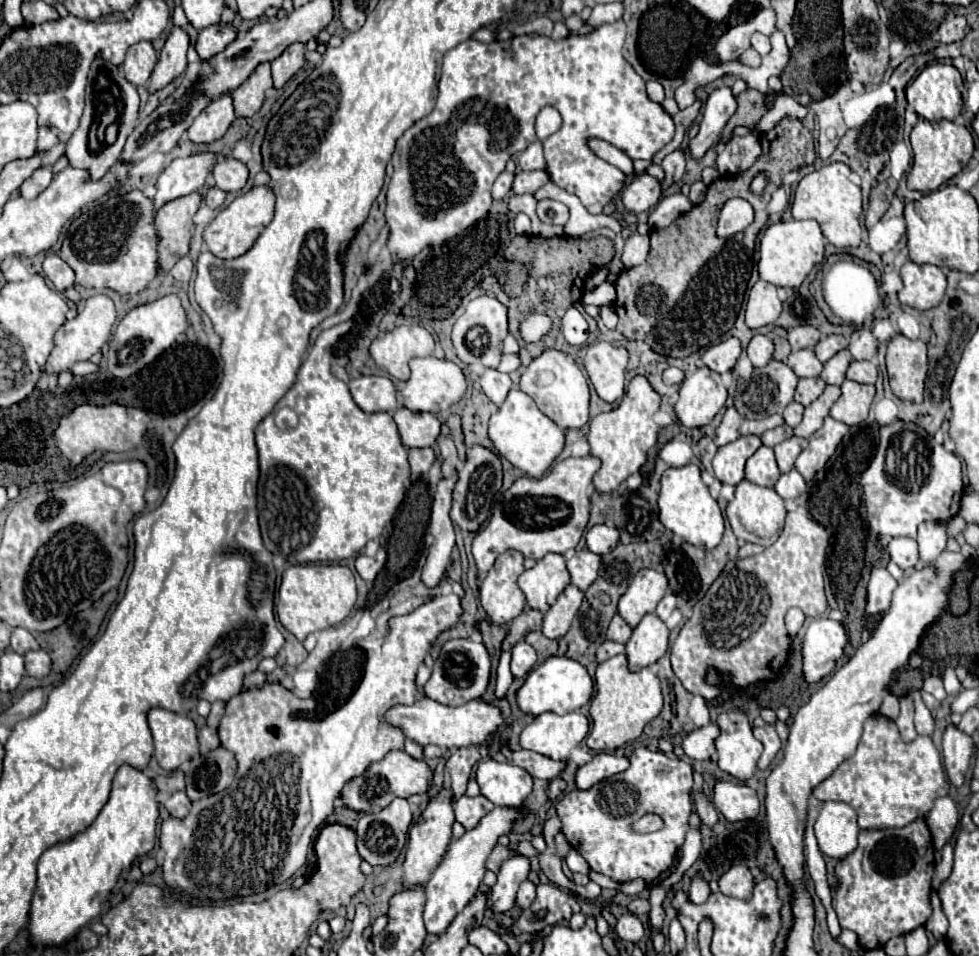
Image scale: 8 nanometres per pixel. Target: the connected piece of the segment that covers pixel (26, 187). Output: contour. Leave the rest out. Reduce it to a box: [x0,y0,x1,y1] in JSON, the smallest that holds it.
[20,168,52,198]

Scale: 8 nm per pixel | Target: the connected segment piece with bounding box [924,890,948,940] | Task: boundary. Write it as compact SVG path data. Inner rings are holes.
M936 890L932 892L930 900L932 900L932 908L934 908L934 910L932 910L932 916L928 918L928 922L926 922L924 926L926 926L926 930L930 930L930 932L934 934L936 940L944 940L944 936L946 936L946 928L948 928L948 922L946 922L946 916L942 914L940 898L938 898Z

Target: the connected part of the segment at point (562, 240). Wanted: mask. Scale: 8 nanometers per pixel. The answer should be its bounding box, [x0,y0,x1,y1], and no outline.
[482,236,614,320]

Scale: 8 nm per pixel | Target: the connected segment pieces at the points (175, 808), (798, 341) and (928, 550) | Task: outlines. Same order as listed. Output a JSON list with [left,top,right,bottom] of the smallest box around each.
[[164,792,190,818],[788,326,820,350],[918,522,946,562]]

